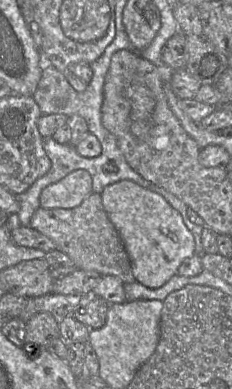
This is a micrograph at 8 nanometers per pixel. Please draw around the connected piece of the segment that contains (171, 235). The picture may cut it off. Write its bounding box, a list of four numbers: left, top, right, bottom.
[100,180,195,289]

